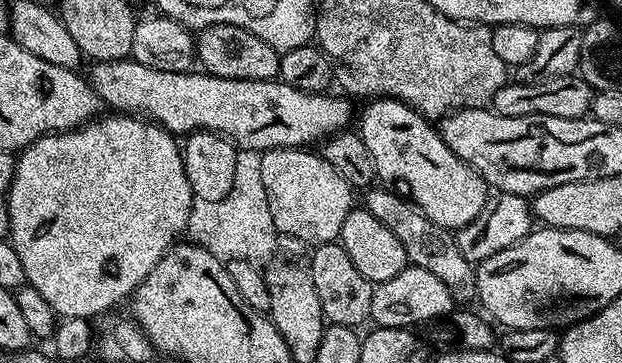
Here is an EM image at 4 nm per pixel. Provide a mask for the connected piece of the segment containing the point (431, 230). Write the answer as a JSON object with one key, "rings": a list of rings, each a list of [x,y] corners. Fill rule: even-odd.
{"rings":[[[371,187],[365,193],[367,196],[364,207],[372,214],[372,218],[380,218],[384,226],[388,226],[388,230],[392,230],[396,238],[400,238],[406,259],[411,265],[436,274],[436,277],[440,278],[451,292],[455,305],[469,305],[469,300],[473,301],[478,291],[478,274],[475,265],[470,264],[468,258],[464,258],[464,254],[460,254],[460,246],[455,233],[451,229],[432,222],[432,218],[424,215],[418,205],[407,199],[405,195],[397,196],[386,188],[389,187]]]}

